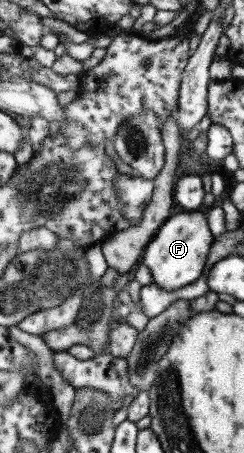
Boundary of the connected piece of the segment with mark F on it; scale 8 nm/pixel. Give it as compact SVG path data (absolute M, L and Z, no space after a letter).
M198 210L183 211L166 218L158 226L151 240L143 248L139 263L150 271L151 283L164 291L174 291L190 285L201 276L213 239L208 229L206 214Z

